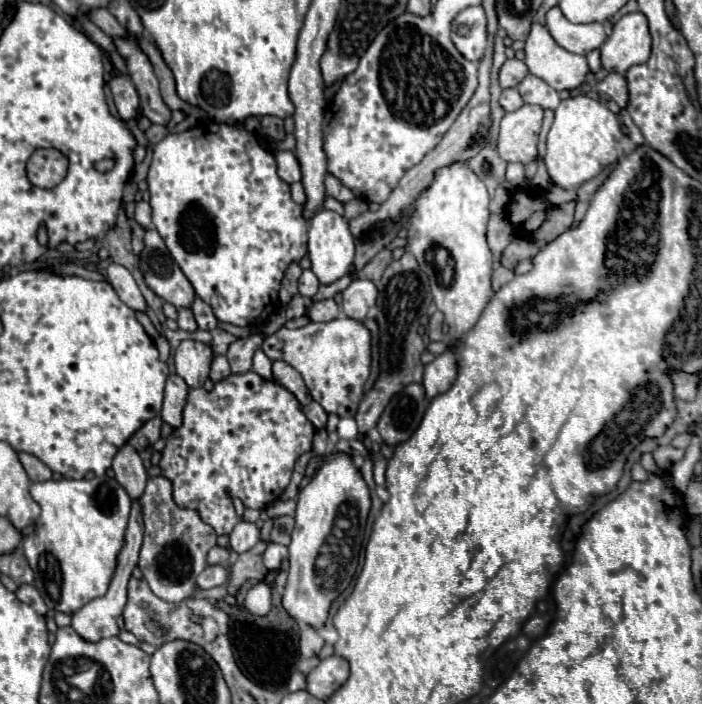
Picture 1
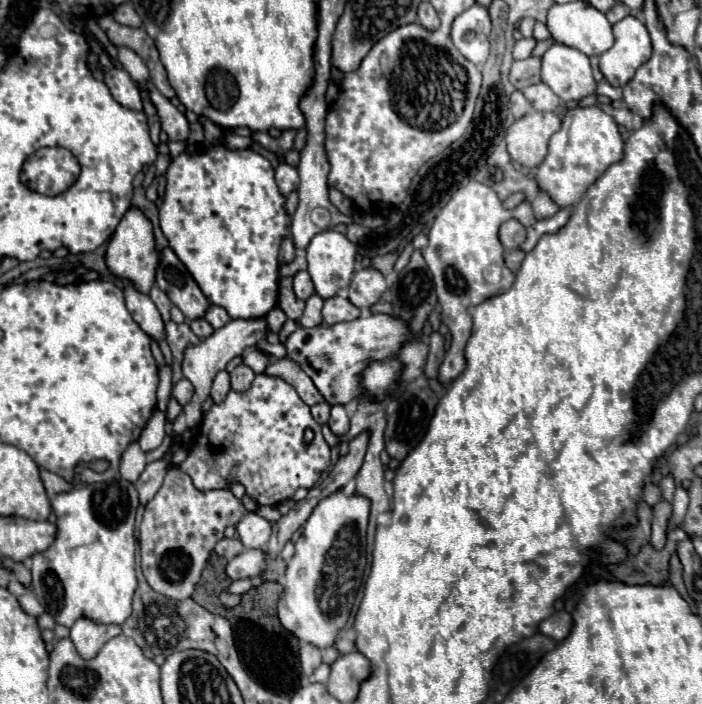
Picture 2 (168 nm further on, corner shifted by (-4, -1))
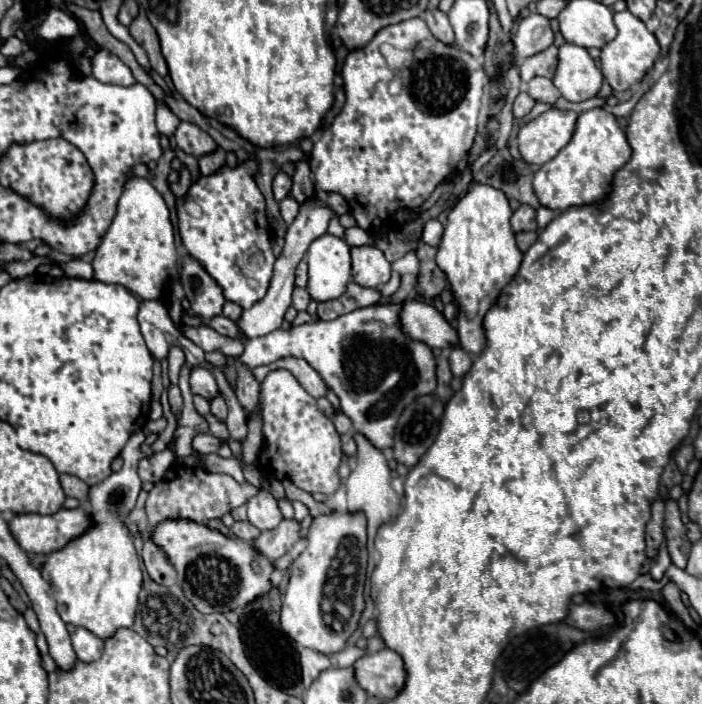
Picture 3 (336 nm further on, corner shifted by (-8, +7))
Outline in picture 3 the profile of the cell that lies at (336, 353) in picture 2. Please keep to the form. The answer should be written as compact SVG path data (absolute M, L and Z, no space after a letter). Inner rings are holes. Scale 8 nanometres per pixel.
M404 300L398 316L402 332L416 342L424 342L430 348L452 348L458 344L456 330L444 320L444 316L426 302Z

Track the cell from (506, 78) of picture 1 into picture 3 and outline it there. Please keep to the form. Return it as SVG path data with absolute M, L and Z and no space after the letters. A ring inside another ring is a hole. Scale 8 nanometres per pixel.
M550 46L546 50L522 60L522 64L520 64L520 76L524 82L532 80L534 76L552 78L554 70L556 70L556 46Z

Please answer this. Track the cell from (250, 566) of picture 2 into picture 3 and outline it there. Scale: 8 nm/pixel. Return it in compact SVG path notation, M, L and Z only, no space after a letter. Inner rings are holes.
M282 520L280 526L276 526L274 530L262 532L254 540L252 548L264 558L268 558L270 562L274 562L280 556L284 556L300 540L298 532L300 532L300 524L296 520Z

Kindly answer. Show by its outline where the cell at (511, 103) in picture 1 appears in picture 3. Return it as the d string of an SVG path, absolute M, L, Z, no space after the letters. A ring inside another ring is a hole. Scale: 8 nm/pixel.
M520 92L514 100L514 116L516 118L524 118L534 106L534 98L530 98L526 92Z

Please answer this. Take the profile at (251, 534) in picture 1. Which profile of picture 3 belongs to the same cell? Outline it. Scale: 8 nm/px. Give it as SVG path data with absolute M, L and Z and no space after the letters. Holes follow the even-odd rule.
M260 490L252 500L248 500L248 522L260 532L272 530L282 522L278 502L268 490Z

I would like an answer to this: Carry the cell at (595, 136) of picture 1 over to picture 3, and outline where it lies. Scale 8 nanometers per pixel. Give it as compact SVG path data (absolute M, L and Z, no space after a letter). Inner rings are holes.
M604 108L586 110L578 114L570 142L536 172L534 192L540 204L552 210L564 210L576 204L592 204L592 200L604 200L604 192L608 192L608 184L616 168L622 168L630 156L632 148L626 140L626 134L618 126L616 116Z

